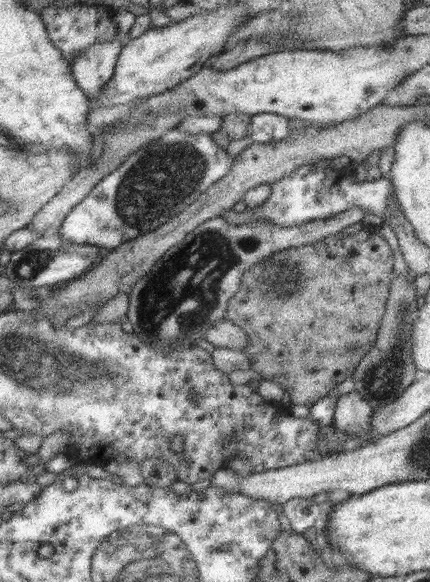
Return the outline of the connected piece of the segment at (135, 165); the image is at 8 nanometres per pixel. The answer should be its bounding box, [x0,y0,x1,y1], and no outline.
[58,129,234,250]

